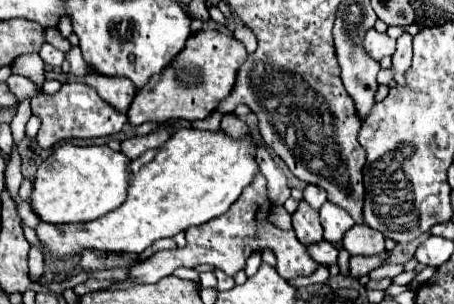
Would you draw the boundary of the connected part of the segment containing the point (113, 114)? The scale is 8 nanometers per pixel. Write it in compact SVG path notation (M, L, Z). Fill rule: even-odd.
M65 83L57 93L47 95L39 93L31 99L33 115L41 117L41 129L37 133L37 143L41 149L51 149L55 143L65 139L87 139L87 137L103 137L119 133L121 127L127 123L127 115L113 109L105 103L97 91L85 83Z

